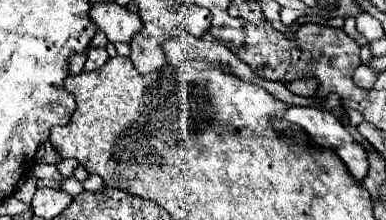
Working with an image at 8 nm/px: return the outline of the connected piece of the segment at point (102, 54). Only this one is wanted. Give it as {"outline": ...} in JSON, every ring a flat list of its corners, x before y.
{"outline":[[97,47,97,49,89,49,89,55,87,55,87,63,83,67,83,71,95,71,95,69,101,69,101,65,105,65,105,61,109,59,107,51]]}

